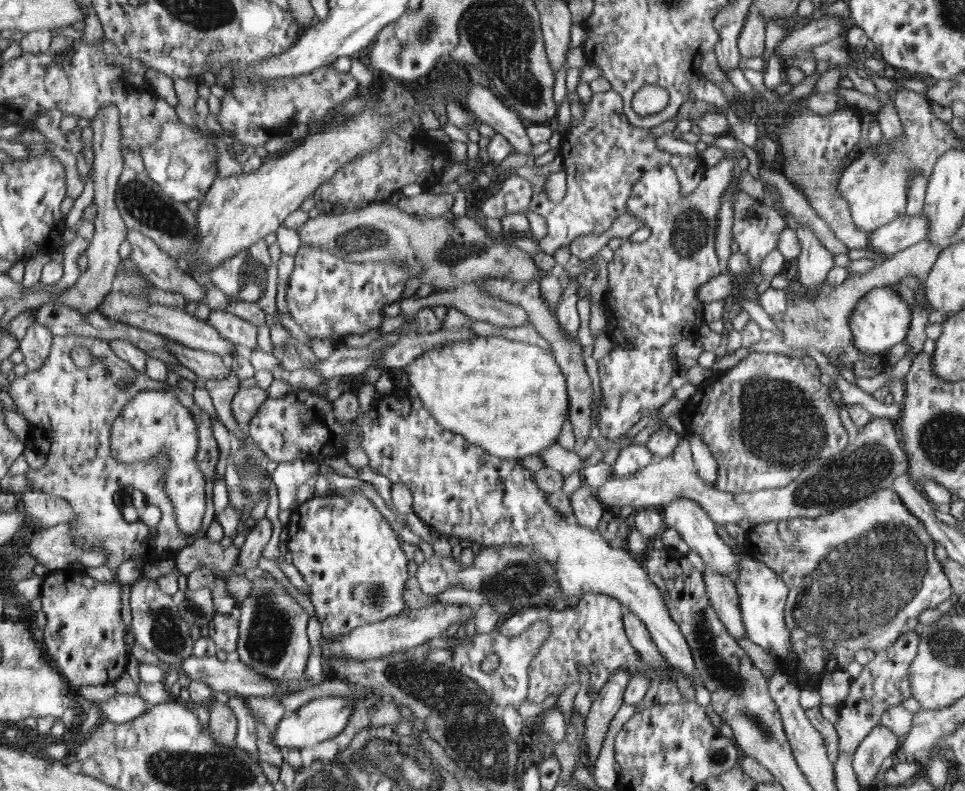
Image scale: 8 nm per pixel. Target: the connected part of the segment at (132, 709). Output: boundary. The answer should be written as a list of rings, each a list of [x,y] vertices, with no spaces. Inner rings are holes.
[[[116,693],[99,704],[102,720],[125,723],[138,716],[143,716],[148,710],[144,705],[144,699],[138,693],[134,695]]]

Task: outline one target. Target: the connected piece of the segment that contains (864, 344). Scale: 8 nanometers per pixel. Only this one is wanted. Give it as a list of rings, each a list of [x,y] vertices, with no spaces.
[[[890,285],[869,290],[856,303],[848,319],[852,334],[854,334],[856,350],[868,352],[868,354],[882,354],[896,346],[898,342],[905,340],[910,330],[910,321],[912,321],[912,310],[901,301],[899,292]]]

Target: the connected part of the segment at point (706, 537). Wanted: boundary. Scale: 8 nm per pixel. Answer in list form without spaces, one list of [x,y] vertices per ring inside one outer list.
[[[676,498],[666,504],[663,509],[665,527],[675,528],[690,550],[696,552],[704,560],[706,567],[719,572],[721,576],[726,574],[733,581],[739,577],[740,557],[734,555],[730,544],[719,536],[715,523],[712,522],[700,503],[690,498]]]

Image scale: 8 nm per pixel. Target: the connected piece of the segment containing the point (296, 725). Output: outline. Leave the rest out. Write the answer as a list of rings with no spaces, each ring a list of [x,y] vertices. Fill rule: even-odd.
[[[322,696],[312,699],[308,704],[300,706],[288,718],[282,719],[272,730],[274,746],[281,750],[301,750],[313,748],[318,742],[324,742],[339,734],[347,725],[353,709],[357,707],[350,698],[342,696]]]

